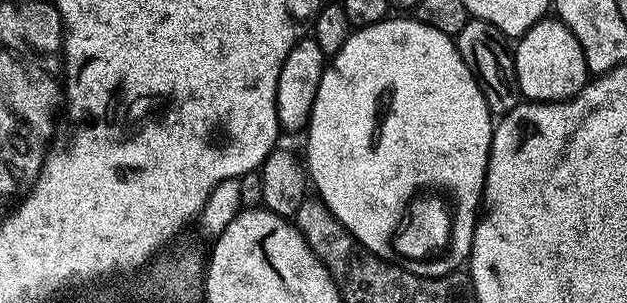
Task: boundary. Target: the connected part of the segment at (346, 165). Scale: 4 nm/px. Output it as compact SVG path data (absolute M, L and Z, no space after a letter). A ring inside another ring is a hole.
M387 17L380 20L376 25L359 27L344 41L344 49L332 57L332 62L322 73L320 89L316 93L314 108L310 114L308 134L306 139L306 155L304 154L304 166L308 172L309 182L317 191L317 198L330 197L327 205L332 209L348 207L348 209L360 209L360 215L364 211L368 213L368 225L374 221L374 211L382 211L382 221L386 227L394 227L394 223L402 220L405 206L410 202L406 195L418 187L418 183L450 183L450 187L458 187L462 191L462 223L470 223L470 207L480 207L482 190L486 180L488 169L488 157L490 146L494 136L495 116L490 113L488 101L484 101L484 93L464 57L458 52L457 42L451 36L440 33L440 29L432 29L432 25L424 25L419 19L413 17Z

